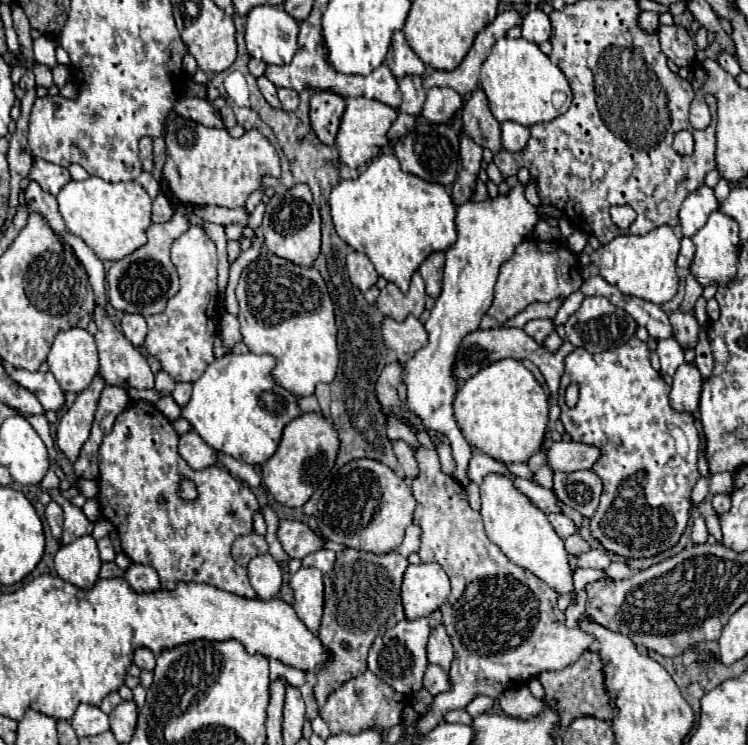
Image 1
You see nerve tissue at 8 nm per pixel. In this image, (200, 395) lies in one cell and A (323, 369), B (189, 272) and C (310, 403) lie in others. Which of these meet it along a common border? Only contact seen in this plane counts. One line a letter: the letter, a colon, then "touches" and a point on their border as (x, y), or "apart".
A: touches (272, 374)
B: touches (204, 370)
C: touches (299, 405)

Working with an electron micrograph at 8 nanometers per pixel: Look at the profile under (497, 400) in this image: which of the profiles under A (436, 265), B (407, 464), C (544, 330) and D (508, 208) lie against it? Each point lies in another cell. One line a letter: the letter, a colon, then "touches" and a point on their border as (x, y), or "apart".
A: apart
B: apart
C: apart
D: touches (457, 424)

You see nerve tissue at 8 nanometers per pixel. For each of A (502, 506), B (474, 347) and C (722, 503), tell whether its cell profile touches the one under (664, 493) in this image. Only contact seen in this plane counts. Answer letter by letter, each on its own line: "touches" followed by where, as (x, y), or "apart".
A: apart
B: touches (563, 373)
C: apart

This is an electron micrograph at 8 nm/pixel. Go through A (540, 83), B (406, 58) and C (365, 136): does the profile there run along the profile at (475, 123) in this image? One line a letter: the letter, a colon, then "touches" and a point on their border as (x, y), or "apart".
A: touches (489, 105)
B: apart
C: apart

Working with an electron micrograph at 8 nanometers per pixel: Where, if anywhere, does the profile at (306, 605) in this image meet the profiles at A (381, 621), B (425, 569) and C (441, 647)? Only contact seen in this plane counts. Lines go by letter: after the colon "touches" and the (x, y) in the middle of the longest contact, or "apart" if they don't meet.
A: touches (323, 604)
B: apart
C: apart

